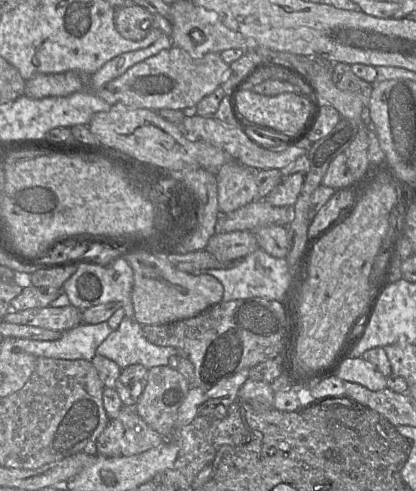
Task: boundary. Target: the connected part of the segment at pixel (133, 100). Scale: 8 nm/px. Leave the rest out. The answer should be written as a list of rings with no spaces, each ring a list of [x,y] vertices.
[[[173,46],[133,65],[124,74],[97,90],[96,94],[110,105],[123,104],[155,111],[195,108],[205,96],[222,85],[228,67],[218,53],[207,53],[202,58],[194,58],[184,49]]]

